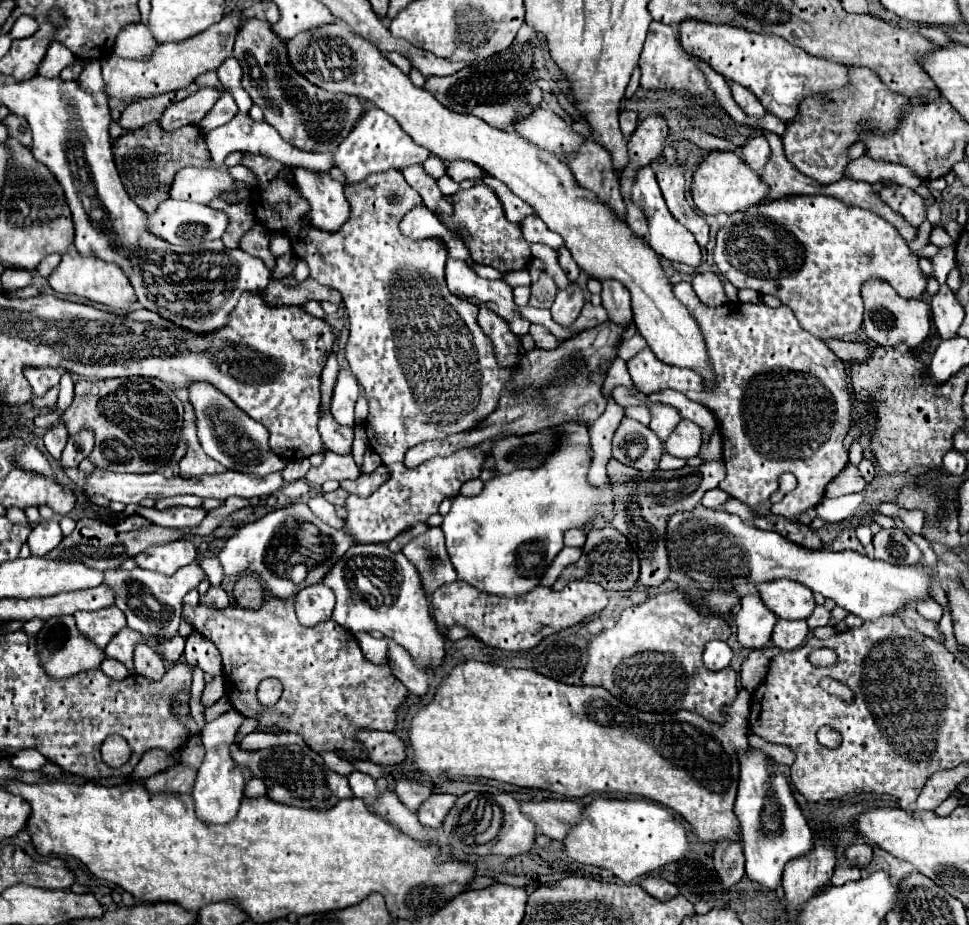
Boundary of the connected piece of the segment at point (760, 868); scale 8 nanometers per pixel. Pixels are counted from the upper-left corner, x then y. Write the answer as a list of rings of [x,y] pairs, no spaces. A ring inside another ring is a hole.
[[[747,748],[739,754],[741,770],[739,770],[739,792],[735,800],[735,814],[741,822],[743,836],[743,854],[745,854],[745,872],[751,880],[761,886],[775,890],[781,884],[783,866],[797,856],[807,854],[813,848],[813,832],[793,798],[791,786],[787,778],[779,772],[777,764],[765,756],[763,750]],[[767,818],[777,818],[779,828],[767,830]]]

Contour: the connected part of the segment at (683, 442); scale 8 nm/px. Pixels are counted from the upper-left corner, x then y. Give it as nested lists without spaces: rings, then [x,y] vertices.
[[[681,420],[673,434],[669,436],[669,440],[665,442],[667,446],[667,452],[671,456],[677,456],[677,458],[693,458],[697,456],[699,448],[701,448],[701,428],[689,420]]]

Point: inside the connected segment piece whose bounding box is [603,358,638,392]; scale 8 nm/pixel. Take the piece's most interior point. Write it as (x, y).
(618, 376)

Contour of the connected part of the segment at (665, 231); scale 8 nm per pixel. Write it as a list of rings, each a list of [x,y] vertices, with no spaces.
[[[641,168],[641,172],[637,174],[637,180],[633,184],[633,192],[631,192],[631,200],[645,212],[647,222],[649,222],[649,246],[653,246],[653,250],[657,254],[661,254],[665,260],[675,260],[675,262],[683,262],[689,266],[699,266],[701,264],[701,248],[695,242],[695,236],[683,226],[679,224],[671,212],[667,210],[667,204],[661,196],[659,184],[655,180],[655,172],[651,168]]]

